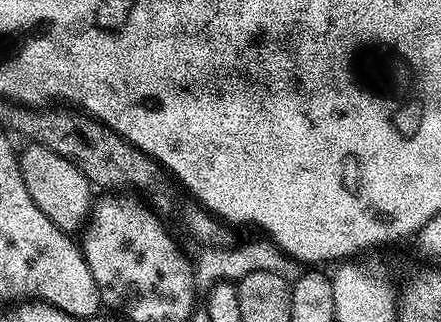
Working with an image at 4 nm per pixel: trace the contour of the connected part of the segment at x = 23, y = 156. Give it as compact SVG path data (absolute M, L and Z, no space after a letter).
M28 142L24 151L18 152L21 181L25 181L25 189L29 197L64 233L76 232L87 217L93 202L93 184L65 157L53 153L53 149L43 147L39 143Z

